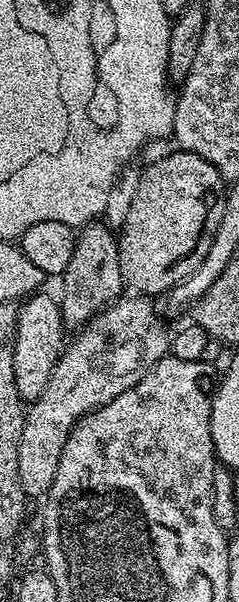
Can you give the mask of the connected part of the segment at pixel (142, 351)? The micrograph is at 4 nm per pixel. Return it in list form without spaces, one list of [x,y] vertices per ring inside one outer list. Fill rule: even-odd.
[[[130,294],[119,298],[108,307],[93,316],[87,324],[77,329],[74,341],[63,347],[56,366],[52,370],[52,378],[48,378],[48,386],[40,393],[40,398],[29,401],[24,418],[24,434],[20,434],[20,486],[25,490],[27,497],[45,497],[52,486],[52,478],[56,478],[56,466],[60,466],[60,454],[64,450],[64,442],[72,434],[79,420],[88,412],[94,412],[102,404],[112,402],[120,394],[135,388],[171,351],[171,329],[166,329],[164,321],[158,317],[158,312],[153,308],[149,299],[138,294]]]

